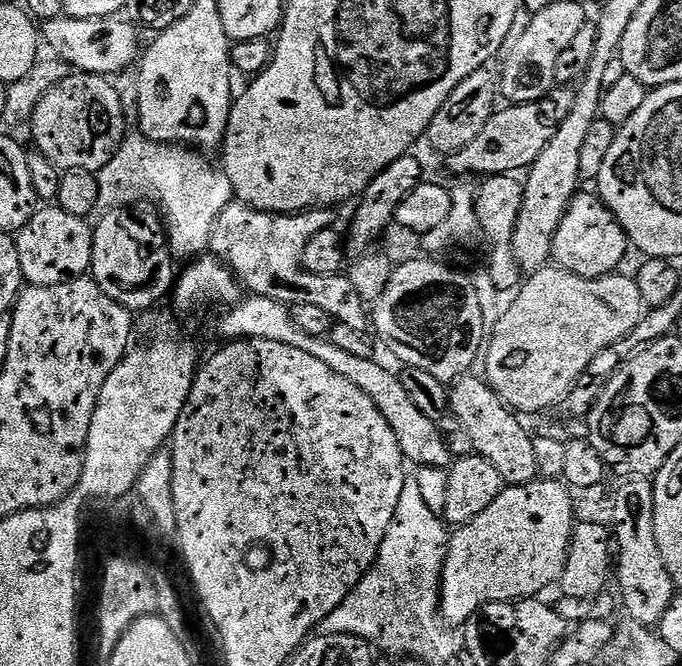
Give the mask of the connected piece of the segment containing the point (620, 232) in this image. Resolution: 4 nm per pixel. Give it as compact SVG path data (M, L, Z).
M577 194L568 205L567 212L561 218L552 242L552 260L560 268L585 278L599 278L617 271L624 248L629 247L628 237L620 220L600 200L596 194L583 196Z

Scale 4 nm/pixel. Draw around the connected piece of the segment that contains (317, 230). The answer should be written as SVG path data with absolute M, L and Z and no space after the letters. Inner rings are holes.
M231 202L215 219L210 248L251 295L276 299L290 306L292 288L296 288L292 280L300 280L300 276L308 273L302 263L304 248L309 240L327 229L324 228L328 224L325 212L315 208L295 214L265 214Z

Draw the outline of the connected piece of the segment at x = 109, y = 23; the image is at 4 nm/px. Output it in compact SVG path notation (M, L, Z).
M104 17L92 19L80 19L81 24L86 24L84 28L78 30L78 26L54 26L54 32L50 30L50 20L43 21L40 28L43 43L53 51L52 54L67 67L71 66L73 71L82 73L83 75L97 76L115 76L126 69L131 63L134 64L140 56L138 50L138 30L137 27L130 23L127 19L118 20L118 17Z

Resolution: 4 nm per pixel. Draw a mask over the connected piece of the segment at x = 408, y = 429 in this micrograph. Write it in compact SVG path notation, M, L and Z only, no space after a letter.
M327 339L325 344L314 344L312 348L305 348L304 353L310 354L311 357L318 358L324 362L336 374L341 374L352 385L358 386L363 393L370 397L374 402L375 408L386 418L390 426L391 433L398 442L399 449L402 450L405 459L409 463L419 467L443 468L447 469L452 462L452 455L442 438L442 431L439 425L426 418L424 414L409 398L405 387L400 382L399 375L393 374L386 370L382 365L374 362L371 357L352 355L334 346L331 339Z

